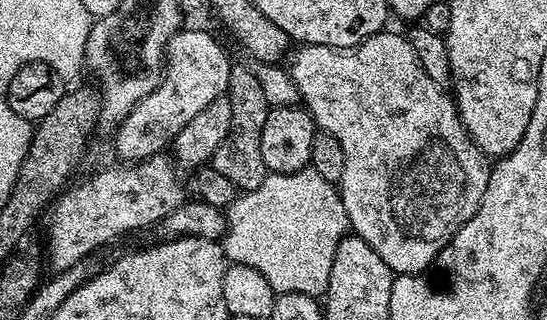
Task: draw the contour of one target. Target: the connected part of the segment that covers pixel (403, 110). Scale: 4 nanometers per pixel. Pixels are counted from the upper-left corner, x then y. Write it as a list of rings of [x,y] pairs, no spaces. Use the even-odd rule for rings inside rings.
[[[383,29],[368,37],[362,43],[354,47],[325,47],[324,45],[312,45],[311,43],[299,46],[293,52],[294,64],[289,64],[290,79],[296,85],[301,102],[304,104],[315,124],[323,132],[331,134],[340,141],[344,149],[344,173],[340,182],[340,194],[344,201],[346,216],[350,222],[349,230],[368,241],[376,253],[380,253],[384,265],[394,271],[395,276],[421,275],[434,262],[435,257],[444,250],[448,241],[464,224],[470,220],[480,209],[480,201],[484,197],[484,189],[488,189],[488,177],[491,164],[487,156],[473,141],[473,137],[466,131],[455,107],[455,100],[436,81],[425,72],[420,65],[420,57],[416,57],[416,49],[412,49],[409,38],[405,34],[397,35],[391,29]]]

